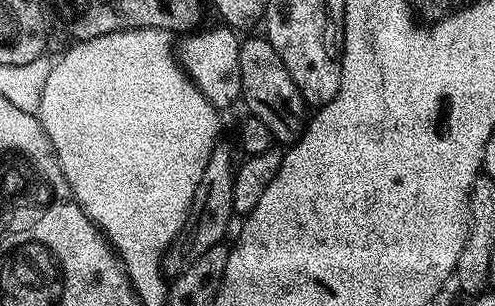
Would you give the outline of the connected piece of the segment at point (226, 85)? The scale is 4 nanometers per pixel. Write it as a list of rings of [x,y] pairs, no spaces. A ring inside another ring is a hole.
[[[226,25],[207,27],[204,31],[192,30],[184,34],[177,43],[177,62],[183,74],[216,109],[231,107],[240,102],[243,90],[241,89],[241,64],[237,62],[239,56],[240,36]]]

